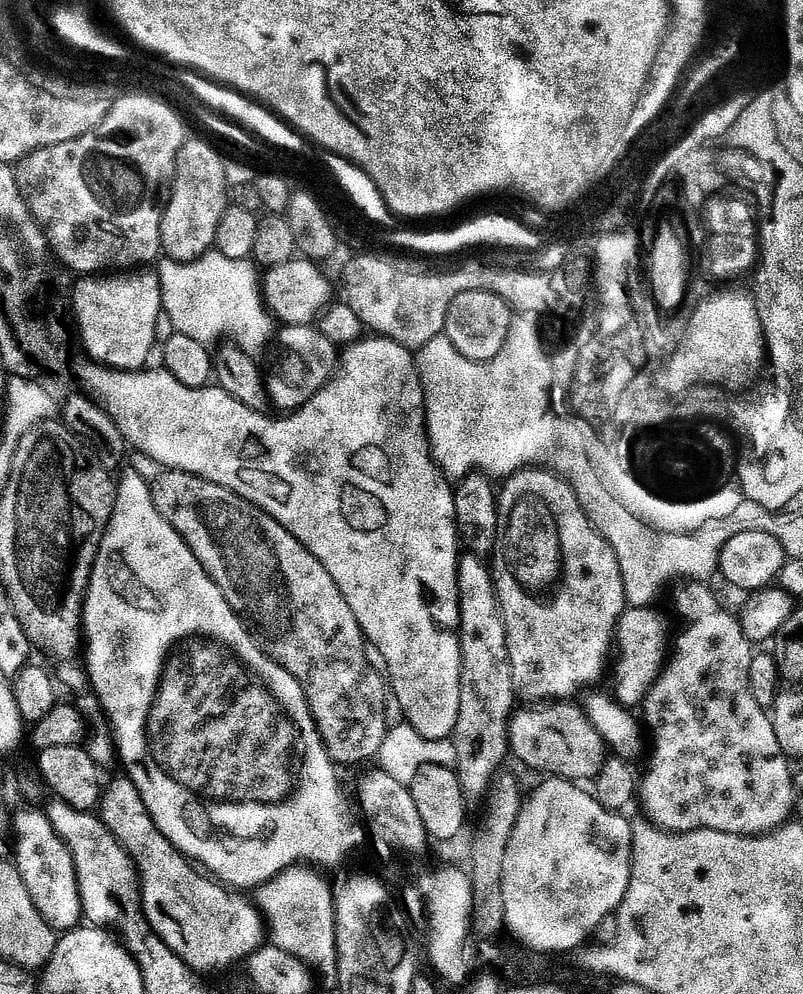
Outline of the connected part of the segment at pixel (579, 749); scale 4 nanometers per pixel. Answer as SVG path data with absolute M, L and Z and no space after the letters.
M542 702L536 703L540 704L536 704L528 710L519 709L509 720L509 749L513 757L516 756L530 768L548 772L544 774L576 782L582 782L586 777L589 779L599 772L601 765L608 758L608 749L602 735L593 726L583 707L577 703L574 705L566 702L548 706L542 705L545 704Z

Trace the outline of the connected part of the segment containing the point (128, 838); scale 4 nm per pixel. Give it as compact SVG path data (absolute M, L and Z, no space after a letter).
M116 780L109 788L107 785L102 796L102 805L104 804L102 819L112 829L118 840L126 842L127 847L134 850L142 885L144 917L150 922L153 932L169 948L179 952L184 961L200 974L205 974L204 972L210 971L211 968L228 968L239 960L247 961L266 940L266 920L261 909L255 903L252 905L242 893L223 888L220 885L223 883L219 879L211 875L203 876L192 865L195 863L164 834L160 825L153 820L141 789L137 785L136 788L128 780Z

